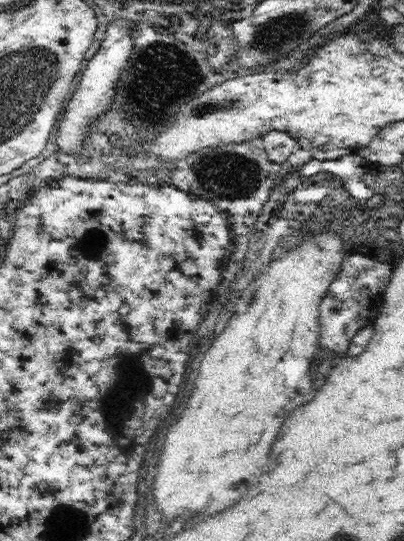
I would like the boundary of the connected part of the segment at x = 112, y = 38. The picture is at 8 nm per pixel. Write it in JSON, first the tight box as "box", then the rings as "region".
{"box":[57,20,133,154],"region":[[[113,20],[109,22],[105,39],[101,42],[97,53],[86,62],[85,72],[81,74],[81,82],[78,85],[77,92],[73,92],[73,100],[69,100],[65,106],[65,116],[61,126],[58,126],[57,146],[63,152],[73,152],[77,154],[81,150],[81,144],[85,142],[85,136],[89,134],[87,126],[89,122],[93,122],[105,108],[109,108],[109,104],[113,102],[113,94],[115,92],[115,84],[124,70],[125,63],[130,57],[133,48],[133,39],[131,38],[132,22],[130,20]]]}

